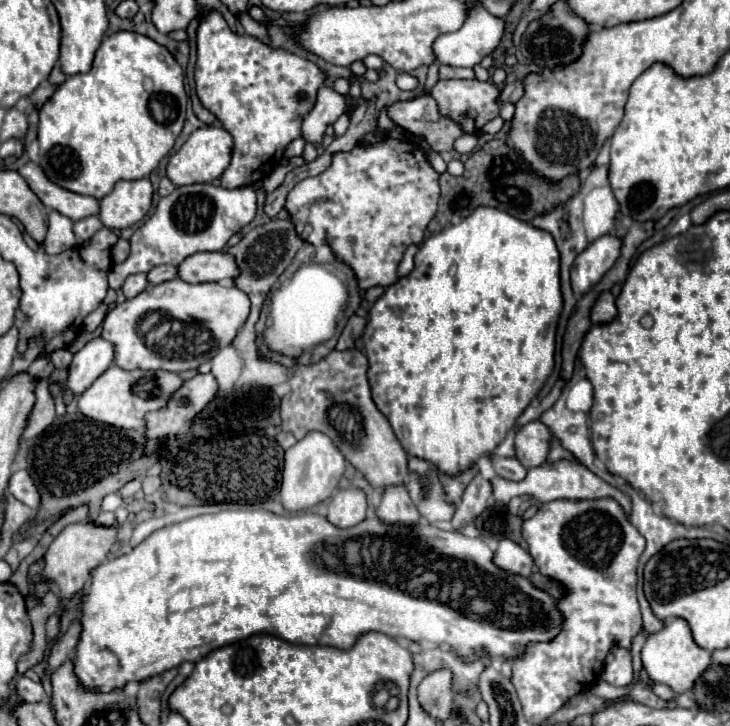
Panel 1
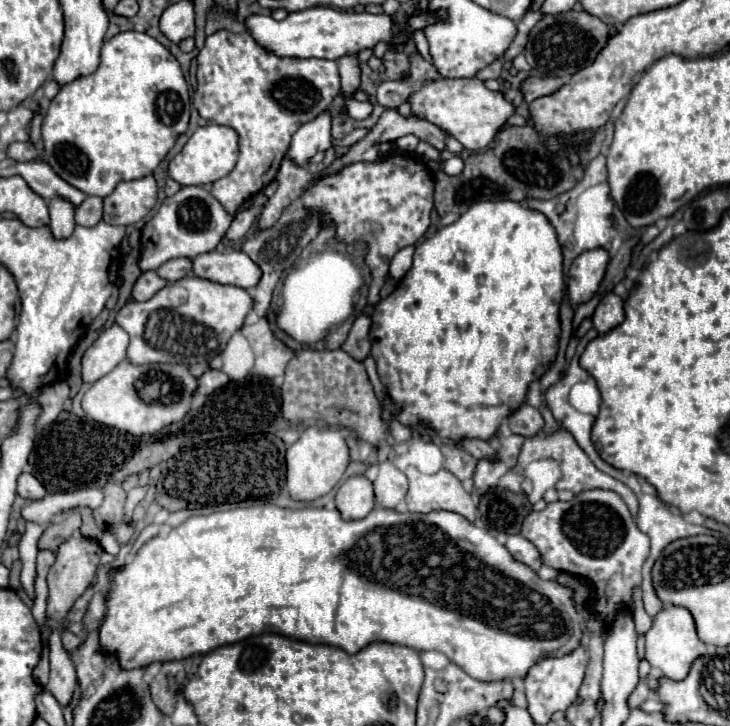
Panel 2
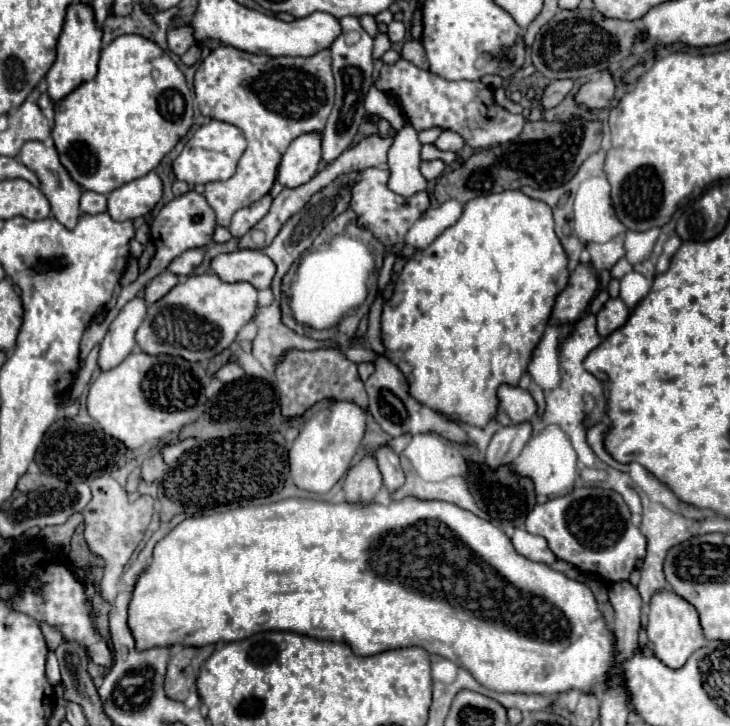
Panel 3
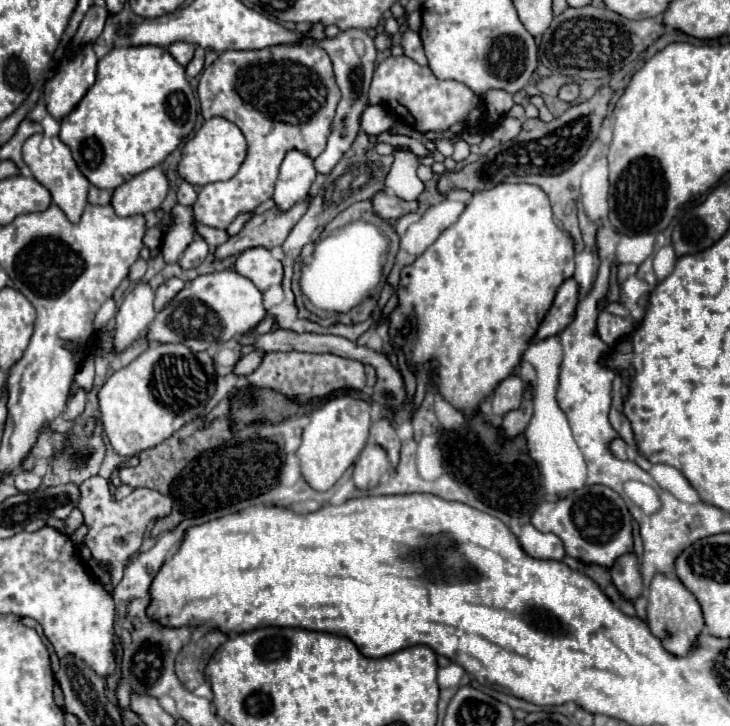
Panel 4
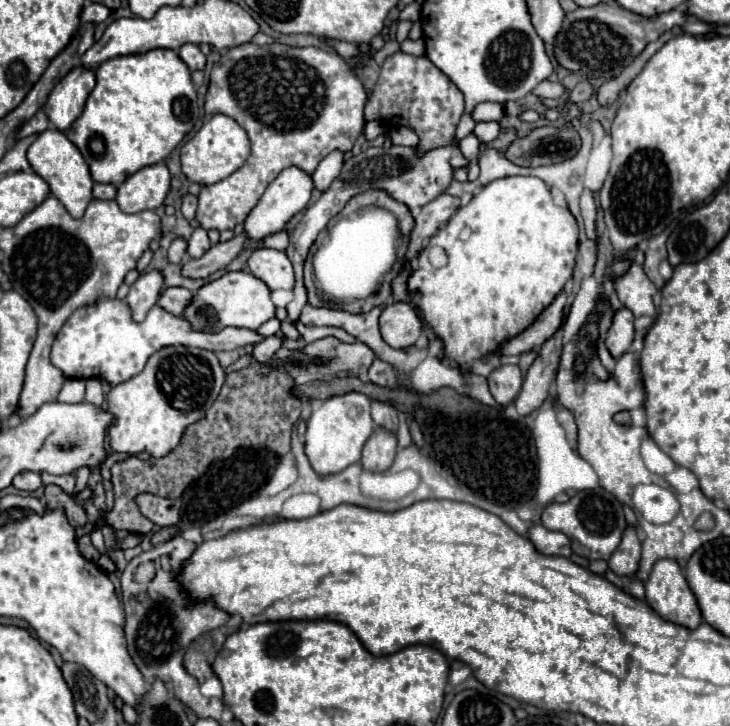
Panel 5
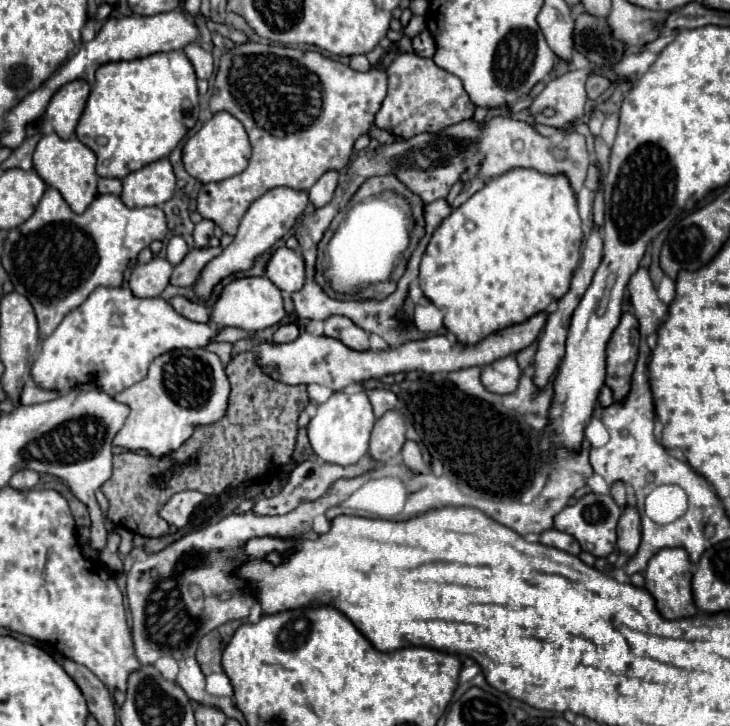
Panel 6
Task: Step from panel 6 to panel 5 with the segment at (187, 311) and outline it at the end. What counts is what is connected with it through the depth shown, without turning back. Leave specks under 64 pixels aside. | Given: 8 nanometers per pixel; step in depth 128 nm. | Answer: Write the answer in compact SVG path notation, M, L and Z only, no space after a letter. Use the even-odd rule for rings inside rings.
M166 288L160 294L158 306L174 316L180 316L184 306L190 302L190 298L192 298L192 292L188 288Z

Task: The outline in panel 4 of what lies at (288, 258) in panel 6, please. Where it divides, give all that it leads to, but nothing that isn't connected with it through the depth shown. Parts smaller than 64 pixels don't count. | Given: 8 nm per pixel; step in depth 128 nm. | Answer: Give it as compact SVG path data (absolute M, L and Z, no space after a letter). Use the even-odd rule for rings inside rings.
M250 248L238 254L234 270L250 278L260 292L282 282L282 264L280 260L272 258L272 254L266 248Z

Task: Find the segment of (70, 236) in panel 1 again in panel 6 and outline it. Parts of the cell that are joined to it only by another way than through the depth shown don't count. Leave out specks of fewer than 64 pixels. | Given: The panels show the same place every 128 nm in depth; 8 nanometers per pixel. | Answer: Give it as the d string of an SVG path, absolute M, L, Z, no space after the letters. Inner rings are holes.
M44 134L36 146L34 152L34 170L40 174L40 178L56 188L64 200L68 202L68 206L72 208L72 212L80 214L86 210L86 206L96 198L96 182L98 182L98 174L96 174L96 156L90 148L86 148L78 138L70 138L70 140L62 140L58 134Z

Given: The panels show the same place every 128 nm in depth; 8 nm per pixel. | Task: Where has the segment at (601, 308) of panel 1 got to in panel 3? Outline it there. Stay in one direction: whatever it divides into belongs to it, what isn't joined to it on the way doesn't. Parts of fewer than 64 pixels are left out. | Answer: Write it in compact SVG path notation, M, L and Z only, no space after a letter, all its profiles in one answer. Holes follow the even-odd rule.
M610 298L602 310L598 312L596 320L598 320L598 332L602 338L610 336L616 328L620 328L626 320L628 320L630 308L620 300L620 298Z

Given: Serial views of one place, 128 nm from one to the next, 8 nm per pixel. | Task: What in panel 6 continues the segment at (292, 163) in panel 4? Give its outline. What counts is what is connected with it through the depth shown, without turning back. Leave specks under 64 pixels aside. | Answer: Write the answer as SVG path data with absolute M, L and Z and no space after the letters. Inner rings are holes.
M272 188L268 190L264 196L260 196L244 214L238 234L234 236L234 242L224 248L224 252L220 256L216 256L214 260L210 260L206 264L206 268L200 274L198 284L194 284L194 292L198 294L198 298L208 298L212 288L226 276L230 276L232 272L240 272L240 270L248 270L254 262L254 258L258 254L264 254L268 248L274 246L276 240L280 240L296 222L296 218L304 212L304 208L308 206L308 192L306 190L294 190L294 188Z

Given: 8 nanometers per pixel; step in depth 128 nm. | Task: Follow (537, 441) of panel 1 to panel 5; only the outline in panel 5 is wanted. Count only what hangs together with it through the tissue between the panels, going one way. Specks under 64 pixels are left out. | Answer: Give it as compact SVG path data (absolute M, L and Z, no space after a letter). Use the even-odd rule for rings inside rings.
M512 364L498 366L488 376L488 386L490 386L490 394L494 396L494 400L500 406L506 406L506 404L514 402L514 398L518 396L520 388L522 388L520 368L512 366Z

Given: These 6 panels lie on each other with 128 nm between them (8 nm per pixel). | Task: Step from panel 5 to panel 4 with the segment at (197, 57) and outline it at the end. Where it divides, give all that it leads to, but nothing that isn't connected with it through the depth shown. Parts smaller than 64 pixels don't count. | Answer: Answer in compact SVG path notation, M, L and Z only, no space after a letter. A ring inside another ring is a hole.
M176 42L176 44L170 44L168 46L168 52L172 54L172 58L176 62L180 62L182 66L186 66L194 54L194 44L188 44L188 42Z

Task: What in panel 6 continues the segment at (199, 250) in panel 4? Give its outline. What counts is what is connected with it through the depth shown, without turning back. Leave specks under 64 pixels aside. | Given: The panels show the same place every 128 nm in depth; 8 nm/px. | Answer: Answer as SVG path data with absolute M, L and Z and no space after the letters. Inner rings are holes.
M202 220L196 224L194 228L194 242L196 242L196 248L206 248L208 246L208 240L212 238L212 232L214 232L214 222L210 220Z

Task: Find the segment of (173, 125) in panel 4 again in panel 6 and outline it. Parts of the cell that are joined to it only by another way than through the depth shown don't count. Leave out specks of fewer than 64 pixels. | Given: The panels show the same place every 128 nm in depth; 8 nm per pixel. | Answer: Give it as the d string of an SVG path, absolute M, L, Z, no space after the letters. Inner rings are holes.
M182 50L158 52L138 60L108 62L96 70L96 84L92 86L84 114L78 120L76 138L96 154L98 176L122 180L134 170L140 170L146 164L166 158L186 136L186 132L194 128L196 120L198 120L198 88L190 60L184 56Z

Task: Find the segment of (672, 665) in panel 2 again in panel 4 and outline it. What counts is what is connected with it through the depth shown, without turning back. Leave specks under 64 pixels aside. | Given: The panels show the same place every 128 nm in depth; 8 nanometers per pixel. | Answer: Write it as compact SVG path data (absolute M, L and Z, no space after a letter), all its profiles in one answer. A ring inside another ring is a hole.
M656 574L650 584L646 622L648 628L652 628L654 636L664 636L664 648L668 648L668 652L676 652L676 656L684 656L684 652L692 648L692 640L696 640L696 636L700 636L700 632L704 630L702 610L692 592L688 592L676 576L664 574Z

